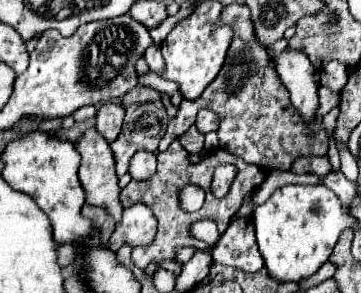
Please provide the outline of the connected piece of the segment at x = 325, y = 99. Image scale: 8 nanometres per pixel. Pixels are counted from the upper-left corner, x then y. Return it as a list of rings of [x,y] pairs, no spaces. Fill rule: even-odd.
[[[320,86],[318,94],[320,94],[320,110],[318,110],[318,116],[325,116],[326,112],[329,112],[332,108],[340,104],[340,93],[332,92],[327,87]]]

